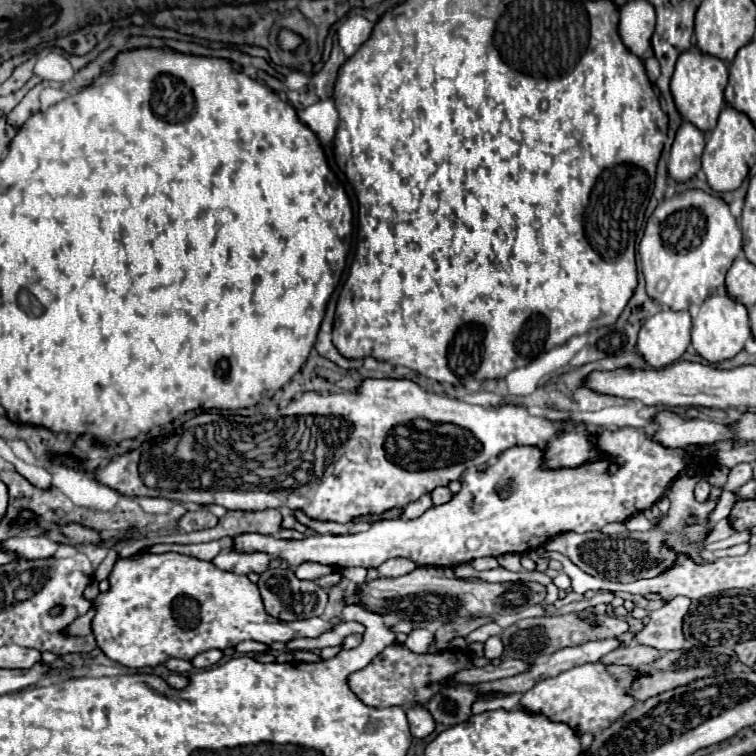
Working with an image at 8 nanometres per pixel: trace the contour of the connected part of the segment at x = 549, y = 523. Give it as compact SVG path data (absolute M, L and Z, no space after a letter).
M622 427L618 431L610 429L594 429L598 435L598 447L614 459L620 469L614 475L608 475L608 459L586 463L576 469L542 469L540 467L540 449L536 447L512 447L506 449L494 465L486 471L476 471L466 475L462 481L462 489L452 495L452 499L444 505L432 505L432 509L424 511L416 519L380 519L370 525L370 529L360 533L344 533L344 535L310 535L304 539L278 539L262 533L242 533L234 537L232 551L240 553L268 553L292 567L298 567L306 561L334 565L334 567L380 567L384 561L394 557L412 559L416 565L430 567L456 567L462 563L470 563L476 557L498 557L502 553L524 553L534 551L544 545L548 539L558 533L574 531L588 533L600 531L604 525L614 521L626 521L628 517L652 507L668 489L668 485L676 479L676 475L684 469L686 453L682 449L666 449L660 443L652 441L650 435L638 431L634 427Z

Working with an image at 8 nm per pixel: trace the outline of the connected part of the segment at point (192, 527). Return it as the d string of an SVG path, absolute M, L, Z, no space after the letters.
M190 511L180 517L178 529L192 533L192 531L200 531L200 529L210 529L216 523L218 523L218 517L212 515L210 511Z

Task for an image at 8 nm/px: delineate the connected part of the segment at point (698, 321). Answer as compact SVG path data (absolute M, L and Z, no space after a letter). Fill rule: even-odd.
M710 295L702 305L698 317L692 321L692 345L700 357L708 363L718 363L724 359L732 359L744 349L746 339L750 337L750 323L746 307L732 299L730 295Z

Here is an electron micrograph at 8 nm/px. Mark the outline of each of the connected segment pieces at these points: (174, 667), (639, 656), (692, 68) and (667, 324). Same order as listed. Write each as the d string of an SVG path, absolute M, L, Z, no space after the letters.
M177 658L168 659L165 665L169 671L180 674L186 674L194 669L191 661Z
M630 645L630 647L620 647L608 655L604 655L598 663L606 663L606 665L624 665L630 669L642 667L642 665L650 665L654 659L658 659L658 651L646 645Z
M692 47L692 51L688 49L680 53L670 81L670 91L674 95L676 109L680 111L682 119L694 123L700 131L712 131L716 127L716 117L724 109L726 83L728 83L728 65L722 59L702 53L696 47Z
M662 309L642 325L638 335L638 351L654 369L678 361L688 345L690 345L688 311Z

